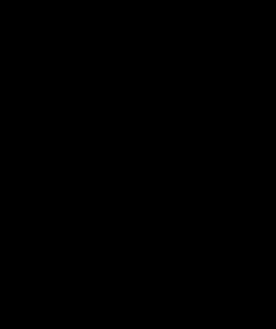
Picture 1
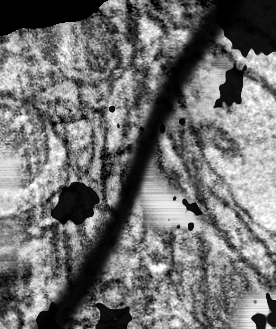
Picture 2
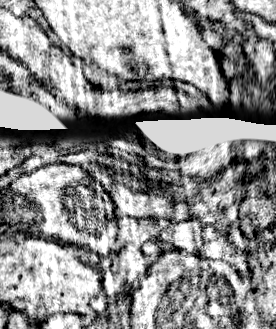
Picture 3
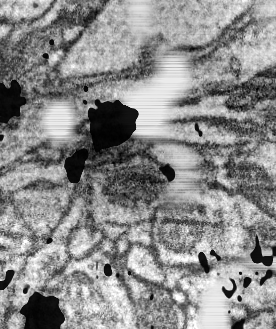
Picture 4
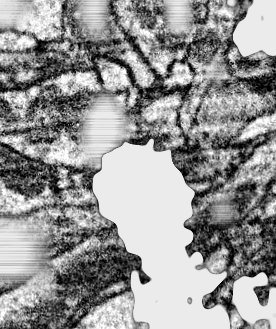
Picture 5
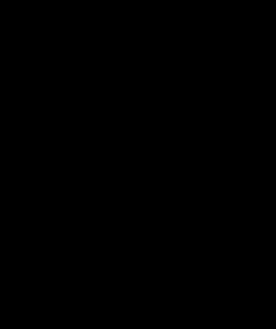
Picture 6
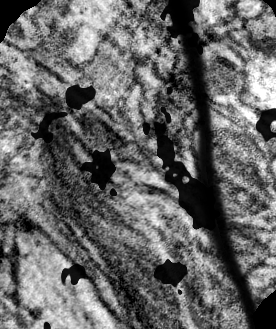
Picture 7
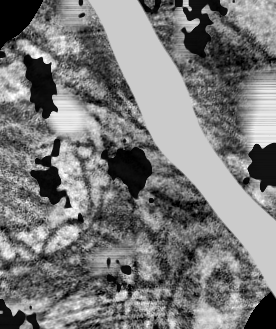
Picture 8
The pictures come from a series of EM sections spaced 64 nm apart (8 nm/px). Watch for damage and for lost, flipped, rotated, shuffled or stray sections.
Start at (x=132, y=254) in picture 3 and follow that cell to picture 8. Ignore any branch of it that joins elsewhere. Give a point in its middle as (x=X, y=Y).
(x=63, y=238)

